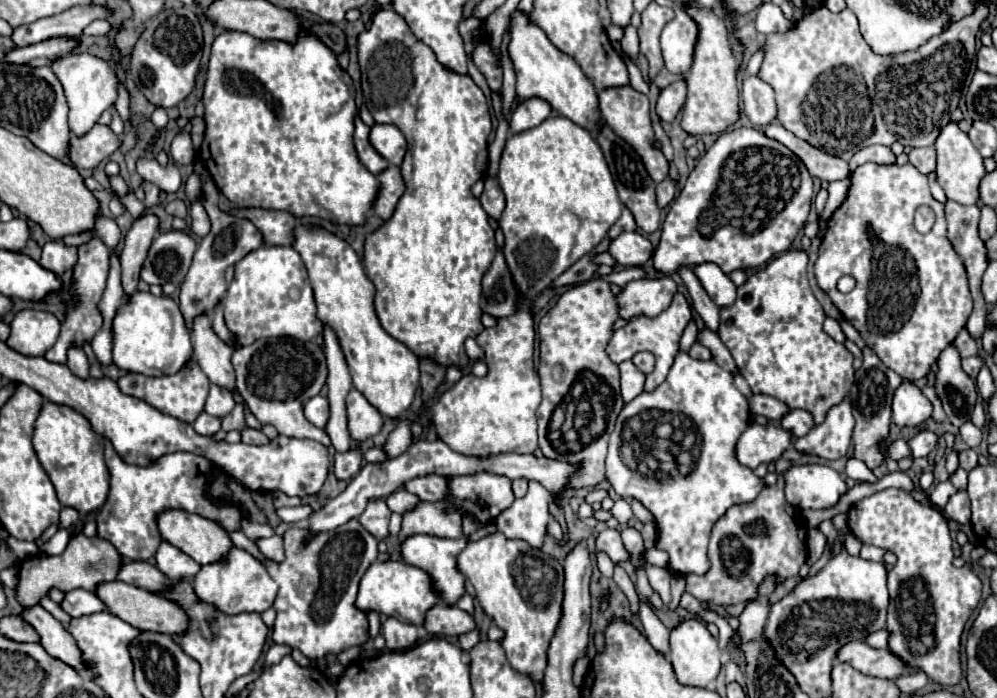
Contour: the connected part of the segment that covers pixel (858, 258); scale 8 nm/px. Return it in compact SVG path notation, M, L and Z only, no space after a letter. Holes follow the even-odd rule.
M864 163L852 173L850 181L848 197L830 217L818 259L814 263L818 287L832 299L842 317L860 333L866 345L886 367L908 381L924 379L936 363L940 351L956 339L972 313L972 295L968 289L966 269L946 239L944 205L932 197L928 179L910 163L902 167ZM920 205L928 205L936 215L936 223L926 235L914 229L914 211ZM844 275L850 275L856 281L856 287L850 293L840 293L836 287L838 279Z

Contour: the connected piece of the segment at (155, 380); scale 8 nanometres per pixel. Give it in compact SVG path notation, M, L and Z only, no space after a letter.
M190 359L186 369L174 377L172 375L168 375L168 377L146 377L146 375L138 375L138 373L128 373L128 375L118 379L118 387L122 387L122 391L126 395L132 395L132 397L142 399L148 405L156 407L160 413L176 417L184 423L192 423L204 411L204 401L208 397L210 381L202 373L202 369L196 365L196 361Z

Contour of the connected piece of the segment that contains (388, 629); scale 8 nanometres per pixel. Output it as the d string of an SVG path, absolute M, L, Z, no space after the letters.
M388 617L382 625L382 635L386 639L386 647L390 651L406 651L416 645L418 633L416 627L410 623L402 623L394 617Z

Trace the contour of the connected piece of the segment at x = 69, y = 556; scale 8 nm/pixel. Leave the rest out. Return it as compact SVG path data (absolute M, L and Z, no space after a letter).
M82 533L72 535L66 551L56 557L46 555L34 555L20 563L20 583L16 587L16 599L24 605L36 605L42 595L48 593L48 589L56 587L60 591L72 591L72 589L88 589L94 591L100 581L114 581L118 567L120 567L120 555L114 549L112 543L106 543L106 539L100 537L86 537Z

